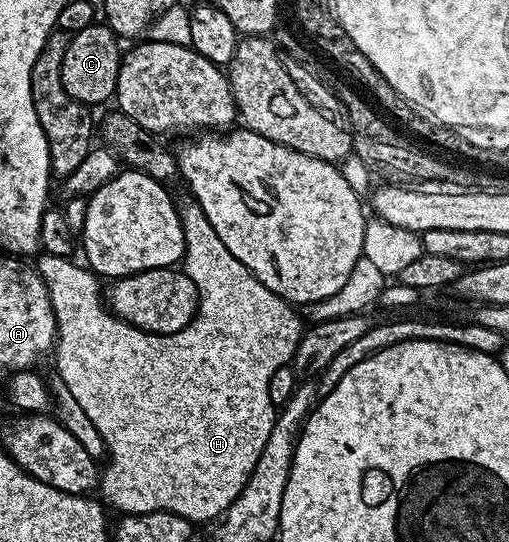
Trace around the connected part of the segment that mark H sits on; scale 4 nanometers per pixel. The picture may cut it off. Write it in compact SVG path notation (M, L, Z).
M189 197L184 204L180 204L181 224L185 234L185 258L183 260L183 270L191 277L191 281L197 290L197 316L179 333L170 335L151 335L149 332L133 327L127 321L123 321L119 316L109 310L106 300L103 298L103 283L98 276L89 270L88 266L80 262L72 263L72 258L64 255L51 255L41 253L36 256L35 268L41 275L43 281L49 287L50 301L54 309L54 317L57 322L57 336L55 344L55 354L57 353L57 371L60 382L71 389L71 397L76 410L82 411L89 418L91 426L97 430L99 438L105 442L105 447L109 450L109 464L104 464L99 475L99 495L102 495L117 513L126 515L146 515L156 511L166 511L175 513L179 517L189 520L194 525L205 523L208 519L217 521L229 510L229 506L239 497L241 490L249 481L249 474L255 469L256 462L259 461L259 453L263 453L263 445L267 445L267 440L274 428L277 408L271 401L270 385L271 377L275 377L275 369L288 367L292 364L293 354L299 345L303 334L301 319L296 315L294 304L288 299L282 299L267 285L263 285L253 276L251 269L219 241L219 233L207 221L203 209L198 205L196 199Z

